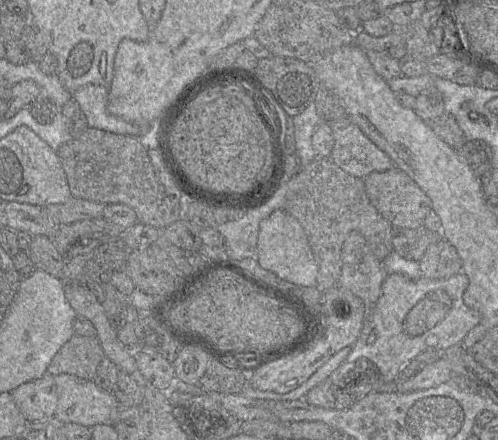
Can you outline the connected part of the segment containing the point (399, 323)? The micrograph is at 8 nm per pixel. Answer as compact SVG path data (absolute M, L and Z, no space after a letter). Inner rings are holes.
M463 272L447 279L410 279L399 273L389 273L349 355L304 399L311 405L325 409L346 409L356 403L346 383L354 383L363 374L366 374L366 384L372 381L373 376L385 383L394 382L400 368L421 352L427 349L444 351L462 343L468 332L481 321L481 314L463 301L468 283ZM353 367L357 373L351 377Z

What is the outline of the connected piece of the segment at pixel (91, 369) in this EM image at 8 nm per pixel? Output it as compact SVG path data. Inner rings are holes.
M73 335L53 357L47 373L52 376L69 374L93 380L105 355L97 337Z

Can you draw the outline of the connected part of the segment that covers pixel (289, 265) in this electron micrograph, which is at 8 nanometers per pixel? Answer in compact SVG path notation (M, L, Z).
M284 209L274 210L259 225L257 260L260 266L290 283L313 287L317 283L318 264L301 224Z

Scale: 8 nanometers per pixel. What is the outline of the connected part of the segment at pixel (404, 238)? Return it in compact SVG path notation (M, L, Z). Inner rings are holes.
M424 226L415 229L391 227L392 250L417 262L422 258L427 247L439 239L444 238Z

